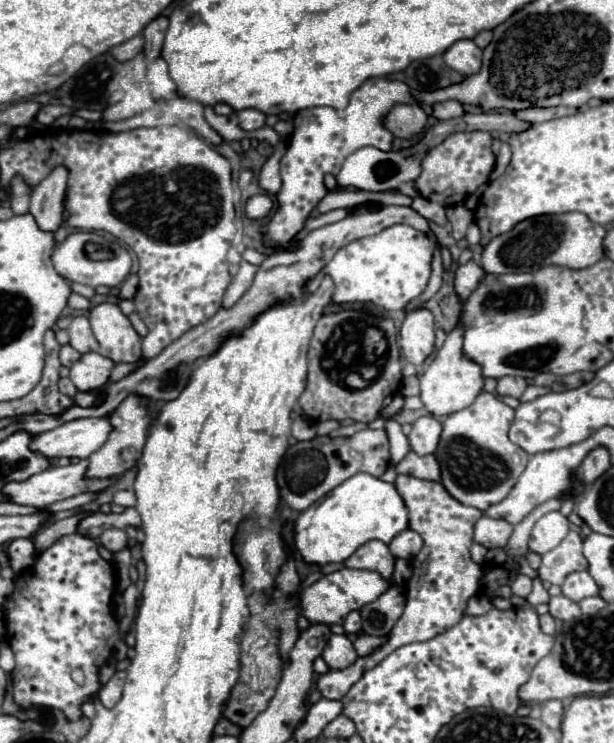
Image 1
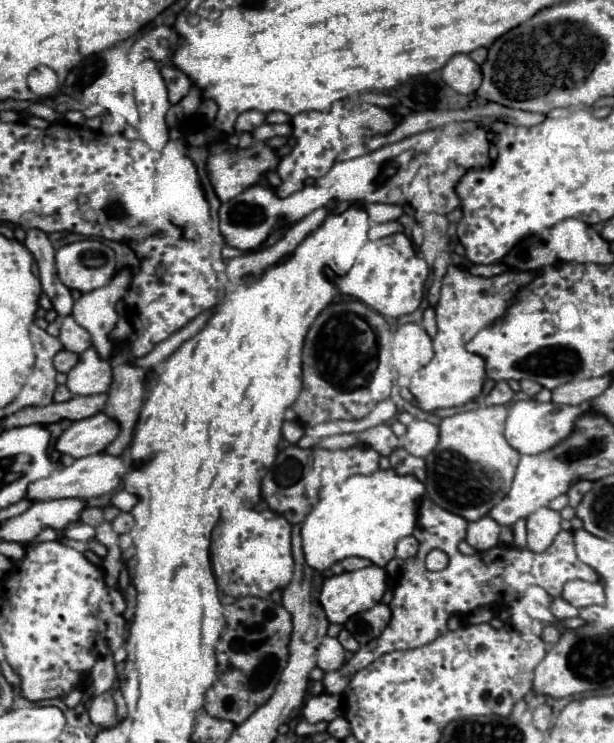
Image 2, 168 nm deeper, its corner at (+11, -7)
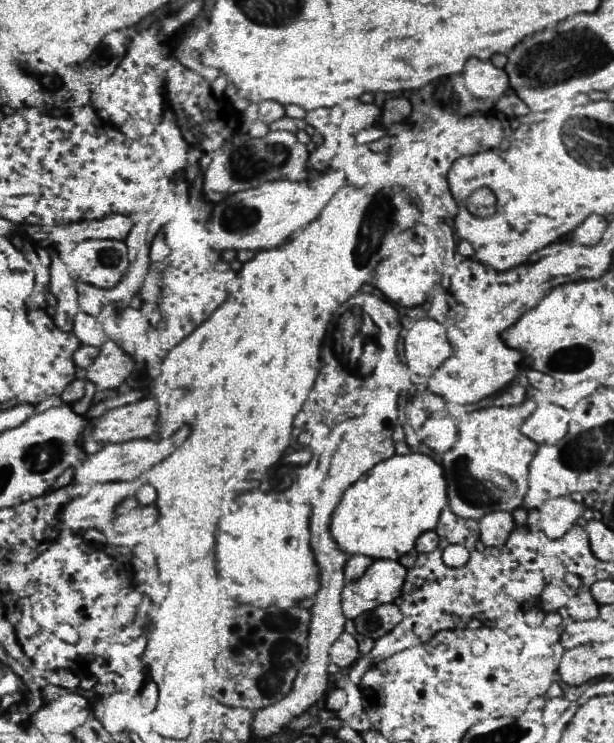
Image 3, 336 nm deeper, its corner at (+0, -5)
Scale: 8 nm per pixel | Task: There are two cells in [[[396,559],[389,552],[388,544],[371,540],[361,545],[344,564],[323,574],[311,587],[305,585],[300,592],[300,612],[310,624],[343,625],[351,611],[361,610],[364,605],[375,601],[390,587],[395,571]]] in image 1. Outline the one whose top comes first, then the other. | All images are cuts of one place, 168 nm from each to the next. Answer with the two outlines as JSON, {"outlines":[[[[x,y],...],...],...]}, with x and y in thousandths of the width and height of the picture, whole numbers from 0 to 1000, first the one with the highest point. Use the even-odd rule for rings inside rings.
{"outlines":[[[[604,727],[588,734],[572,750],[560,755],[560,762],[593,769],[611,769],[624,779],[637,782],[643,769],[645,752],[634,743],[632,732],[624,728]]],[[[555,760],[536,773],[523,774],[516,785],[507,790],[497,787],[489,797],[489,824],[505,840],[559,841],[565,828],[572,822],[588,821],[593,814],[611,809],[635,790],[635,783],[624,779],[611,769],[593,769],[593,766],[575,766]]]]}

